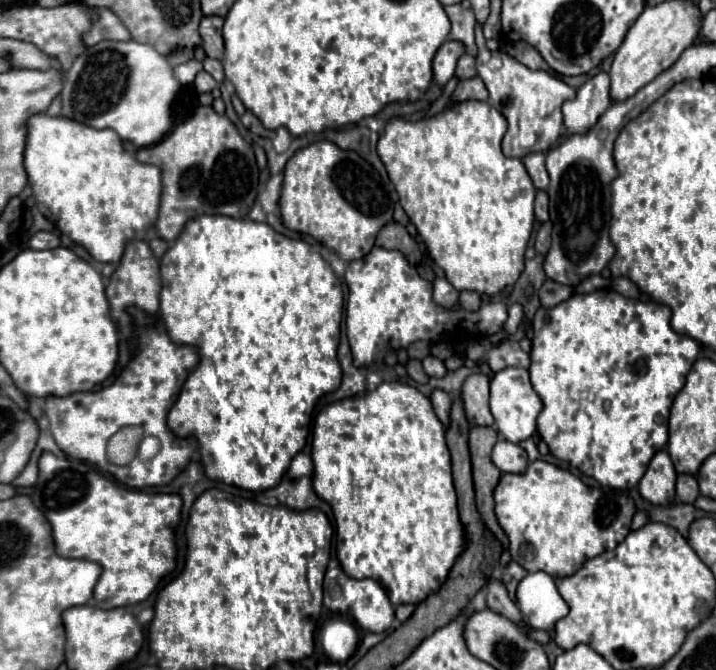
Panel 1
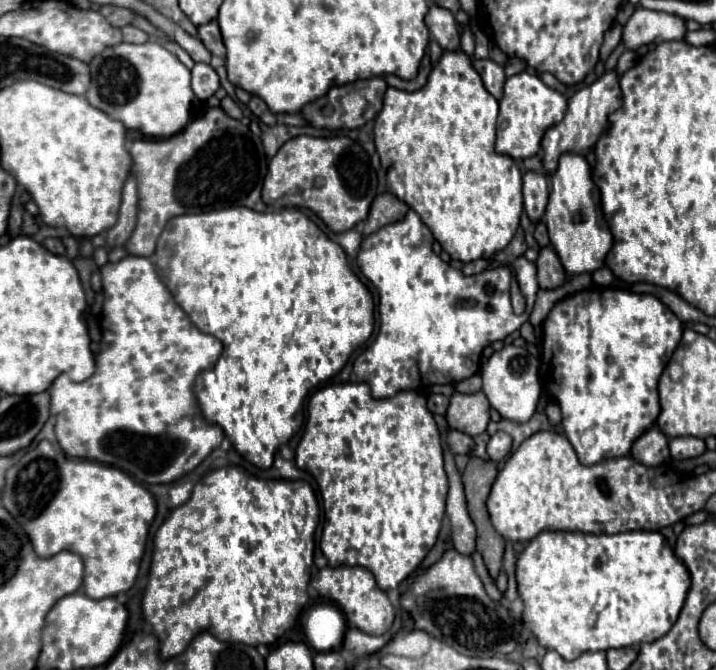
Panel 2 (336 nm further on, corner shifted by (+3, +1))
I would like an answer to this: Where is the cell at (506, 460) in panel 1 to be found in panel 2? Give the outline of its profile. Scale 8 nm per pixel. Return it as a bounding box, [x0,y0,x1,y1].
[488,432,512,462]

